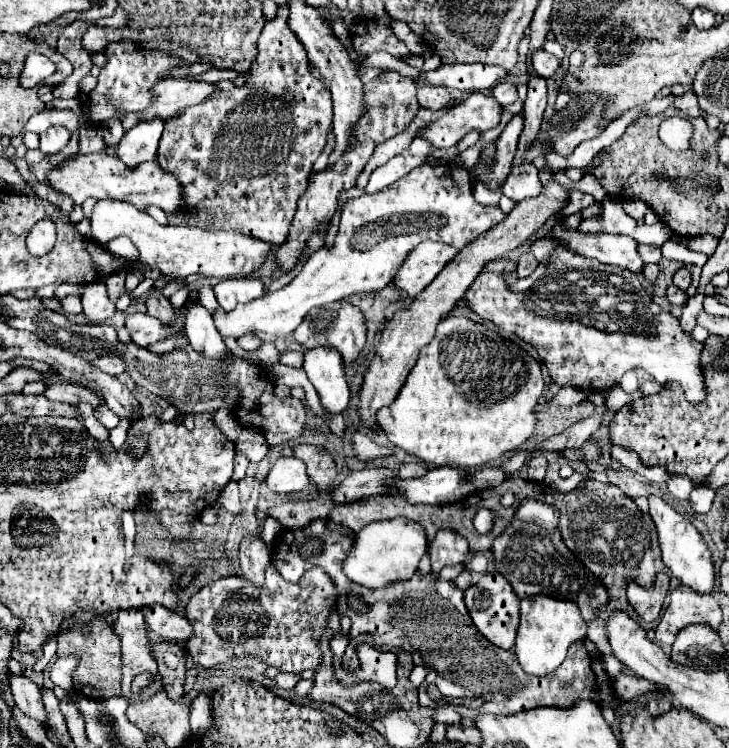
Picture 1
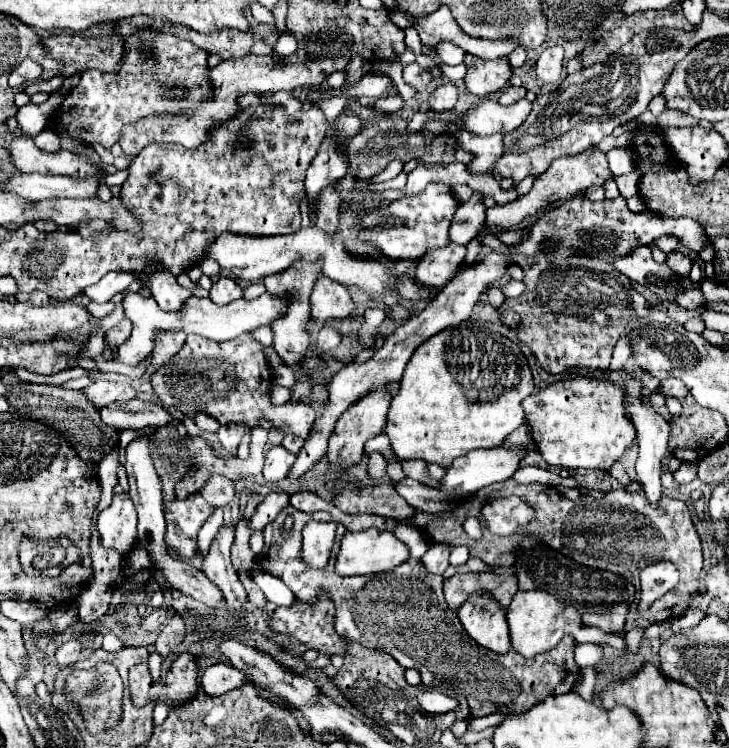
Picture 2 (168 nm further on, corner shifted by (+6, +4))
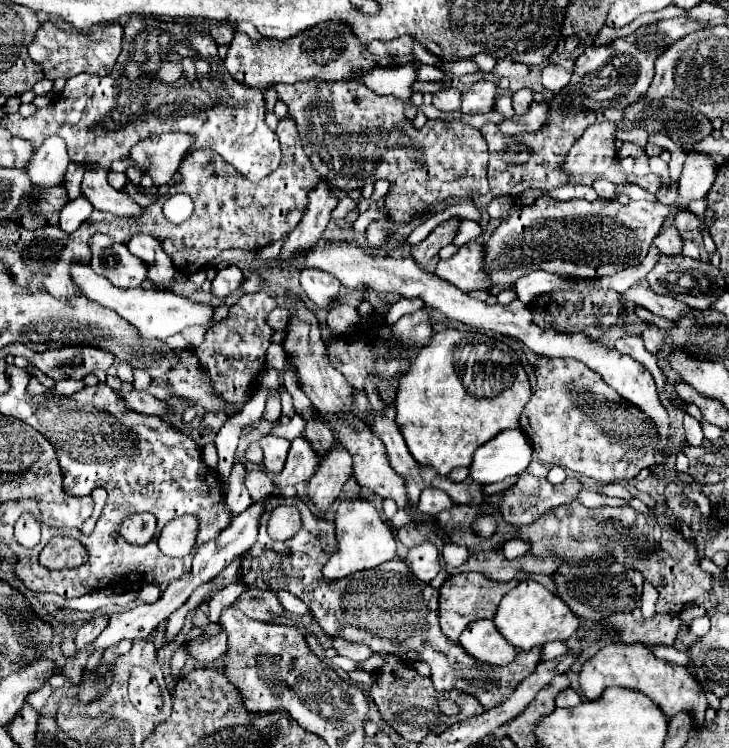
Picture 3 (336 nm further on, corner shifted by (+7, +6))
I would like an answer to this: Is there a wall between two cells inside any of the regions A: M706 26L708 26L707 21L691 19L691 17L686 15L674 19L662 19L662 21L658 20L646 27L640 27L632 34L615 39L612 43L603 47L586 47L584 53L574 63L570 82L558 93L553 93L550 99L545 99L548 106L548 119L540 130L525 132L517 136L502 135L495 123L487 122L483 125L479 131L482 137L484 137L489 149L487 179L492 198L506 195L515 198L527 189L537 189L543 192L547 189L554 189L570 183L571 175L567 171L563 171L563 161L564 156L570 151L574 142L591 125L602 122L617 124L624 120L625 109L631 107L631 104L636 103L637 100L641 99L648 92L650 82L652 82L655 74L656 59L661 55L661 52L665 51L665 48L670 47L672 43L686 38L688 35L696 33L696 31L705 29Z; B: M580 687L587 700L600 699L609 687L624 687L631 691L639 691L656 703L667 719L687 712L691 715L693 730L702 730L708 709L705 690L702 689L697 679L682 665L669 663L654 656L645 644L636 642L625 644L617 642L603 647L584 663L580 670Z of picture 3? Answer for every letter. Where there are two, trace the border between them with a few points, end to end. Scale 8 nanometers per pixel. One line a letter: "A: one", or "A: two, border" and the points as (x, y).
A: one
B: one

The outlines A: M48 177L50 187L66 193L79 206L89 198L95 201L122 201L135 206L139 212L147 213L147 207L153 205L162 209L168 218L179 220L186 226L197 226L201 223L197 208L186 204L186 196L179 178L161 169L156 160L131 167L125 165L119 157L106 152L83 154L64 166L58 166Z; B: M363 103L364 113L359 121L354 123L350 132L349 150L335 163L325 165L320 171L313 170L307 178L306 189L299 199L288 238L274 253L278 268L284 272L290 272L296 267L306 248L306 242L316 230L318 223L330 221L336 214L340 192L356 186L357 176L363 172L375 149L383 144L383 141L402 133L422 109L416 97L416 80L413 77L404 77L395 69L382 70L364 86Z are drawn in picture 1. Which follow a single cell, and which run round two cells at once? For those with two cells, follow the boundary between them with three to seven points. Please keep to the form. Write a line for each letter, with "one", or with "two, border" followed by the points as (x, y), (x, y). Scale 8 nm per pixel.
A: one
B: one

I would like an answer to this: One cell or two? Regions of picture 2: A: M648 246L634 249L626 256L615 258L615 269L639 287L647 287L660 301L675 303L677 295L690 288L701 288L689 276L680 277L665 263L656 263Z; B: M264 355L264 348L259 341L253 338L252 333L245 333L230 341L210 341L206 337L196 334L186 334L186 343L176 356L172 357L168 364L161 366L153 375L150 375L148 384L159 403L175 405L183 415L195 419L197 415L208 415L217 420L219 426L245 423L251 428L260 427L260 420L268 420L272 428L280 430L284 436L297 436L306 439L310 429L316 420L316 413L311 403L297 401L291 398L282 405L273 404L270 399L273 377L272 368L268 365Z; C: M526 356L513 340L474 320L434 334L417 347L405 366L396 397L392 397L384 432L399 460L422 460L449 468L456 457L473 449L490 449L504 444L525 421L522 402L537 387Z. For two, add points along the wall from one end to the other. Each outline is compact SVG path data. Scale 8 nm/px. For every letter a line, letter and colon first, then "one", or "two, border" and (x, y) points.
A: one
B: one
C: one

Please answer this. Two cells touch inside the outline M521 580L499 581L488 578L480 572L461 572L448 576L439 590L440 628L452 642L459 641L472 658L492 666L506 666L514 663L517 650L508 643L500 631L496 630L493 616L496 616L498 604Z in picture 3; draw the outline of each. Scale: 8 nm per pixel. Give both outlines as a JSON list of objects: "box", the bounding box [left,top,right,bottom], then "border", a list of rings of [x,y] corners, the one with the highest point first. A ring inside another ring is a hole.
[{"box":[439,572,521,642],"border":[[[461,572],[448,576],[439,590],[440,628],[446,637],[457,642],[463,629],[477,619],[493,619],[496,616],[498,604],[512,588],[518,586],[521,580],[499,581],[488,578],[480,572]]]},{"box":[459,619,517,666],"border":[[[477,619],[467,625],[459,643],[472,658],[492,666],[506,666],[514,663],[517,650],[496,630],[493,619]]]}]

